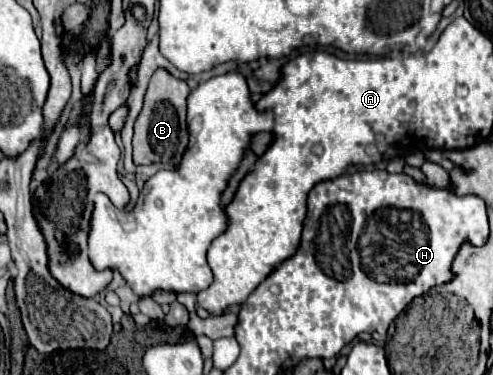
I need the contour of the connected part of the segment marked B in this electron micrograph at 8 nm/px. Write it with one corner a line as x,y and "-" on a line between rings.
165,68
155,70
145,94
143,110
139,118
135,120
135,134
133,134
133,164
135,166
159,162
159,158
163,156
173,156
173,162
181,158
181,152
185,150
185,144
187,144
185,102
189,92
191,88
187,86
187,82
177,80

